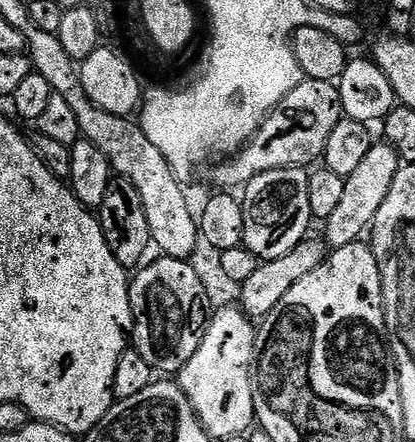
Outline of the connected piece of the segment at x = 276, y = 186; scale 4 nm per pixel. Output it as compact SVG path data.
M282 167L266 171L250 179L242 188L241 202L245 229L242 246L251 251L260 261L285 257L291 247L308 238L307 231L313 226L309 209L308 172L302 167Z

